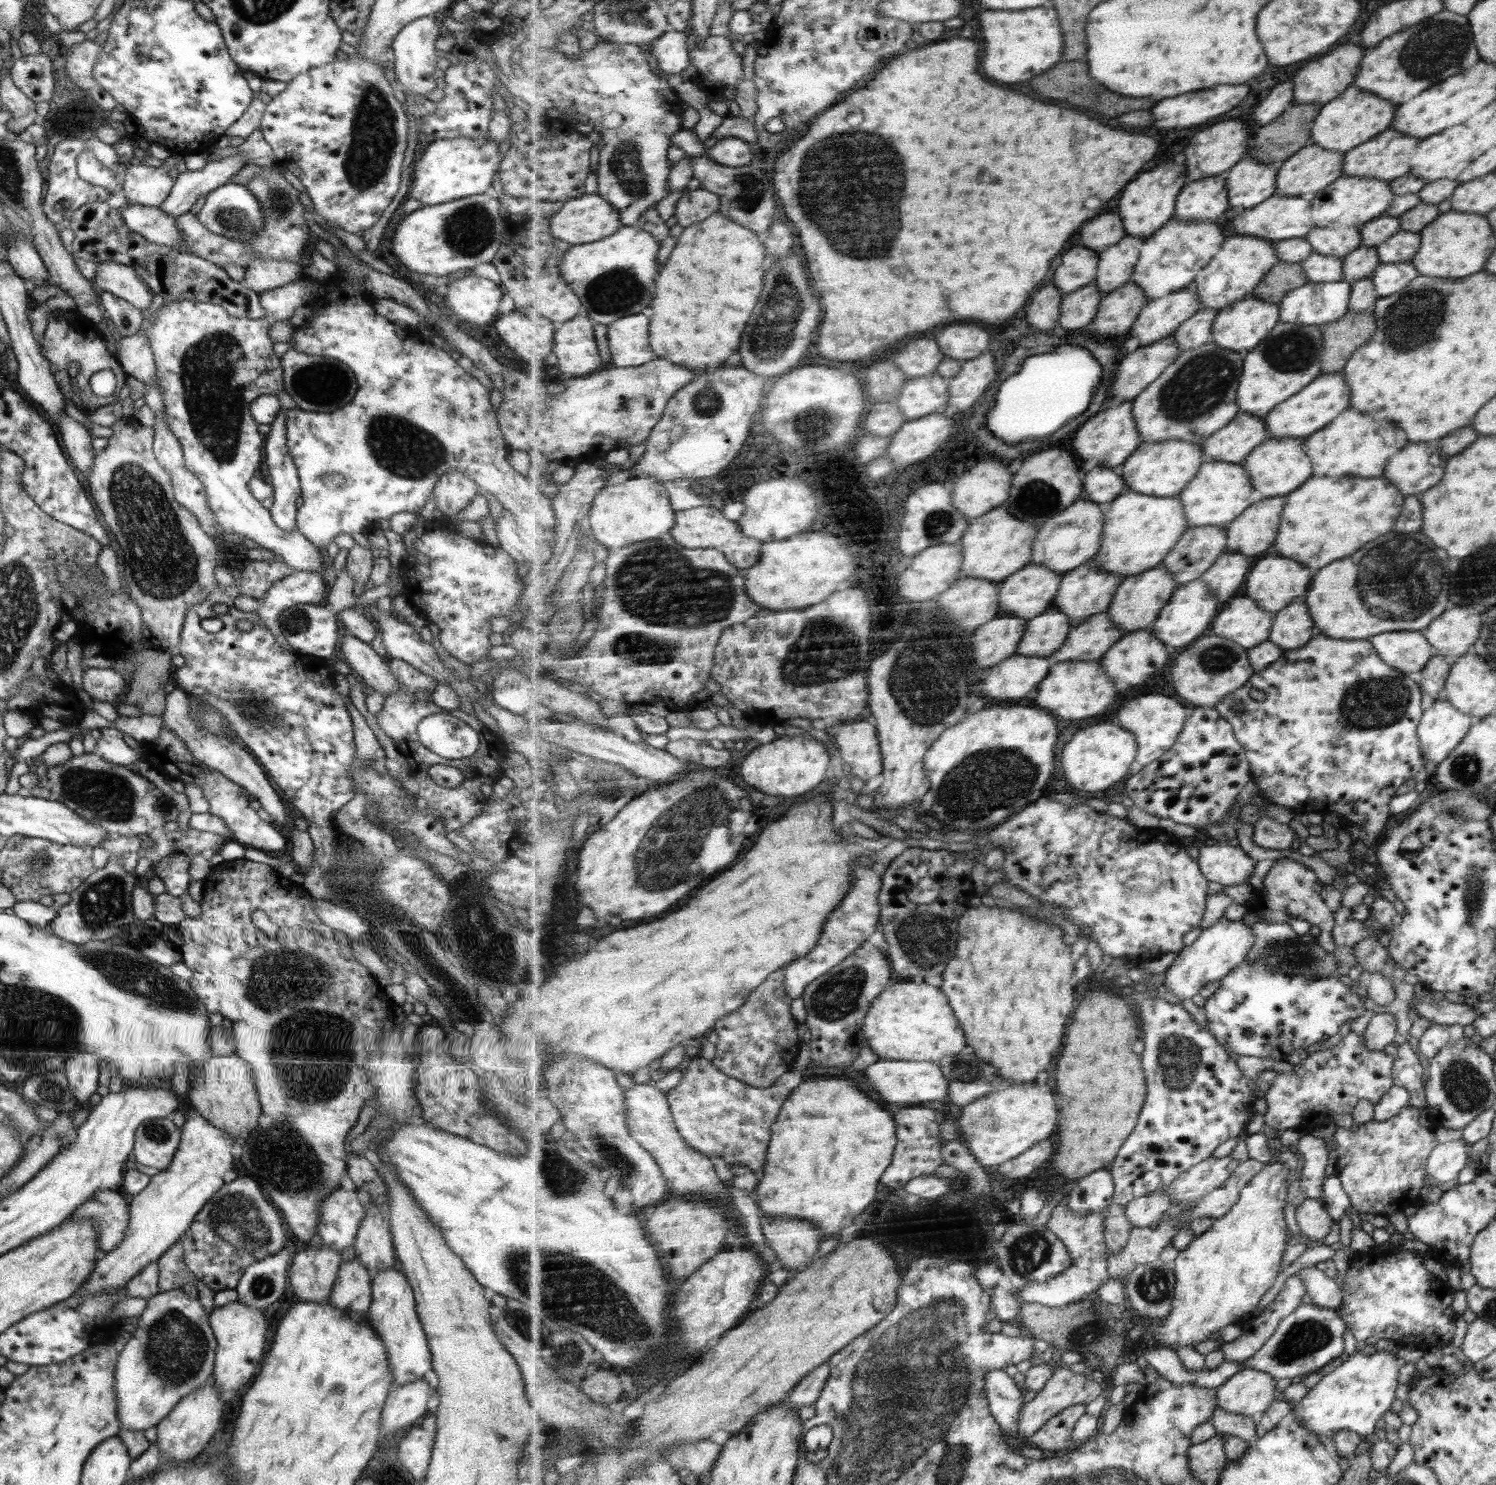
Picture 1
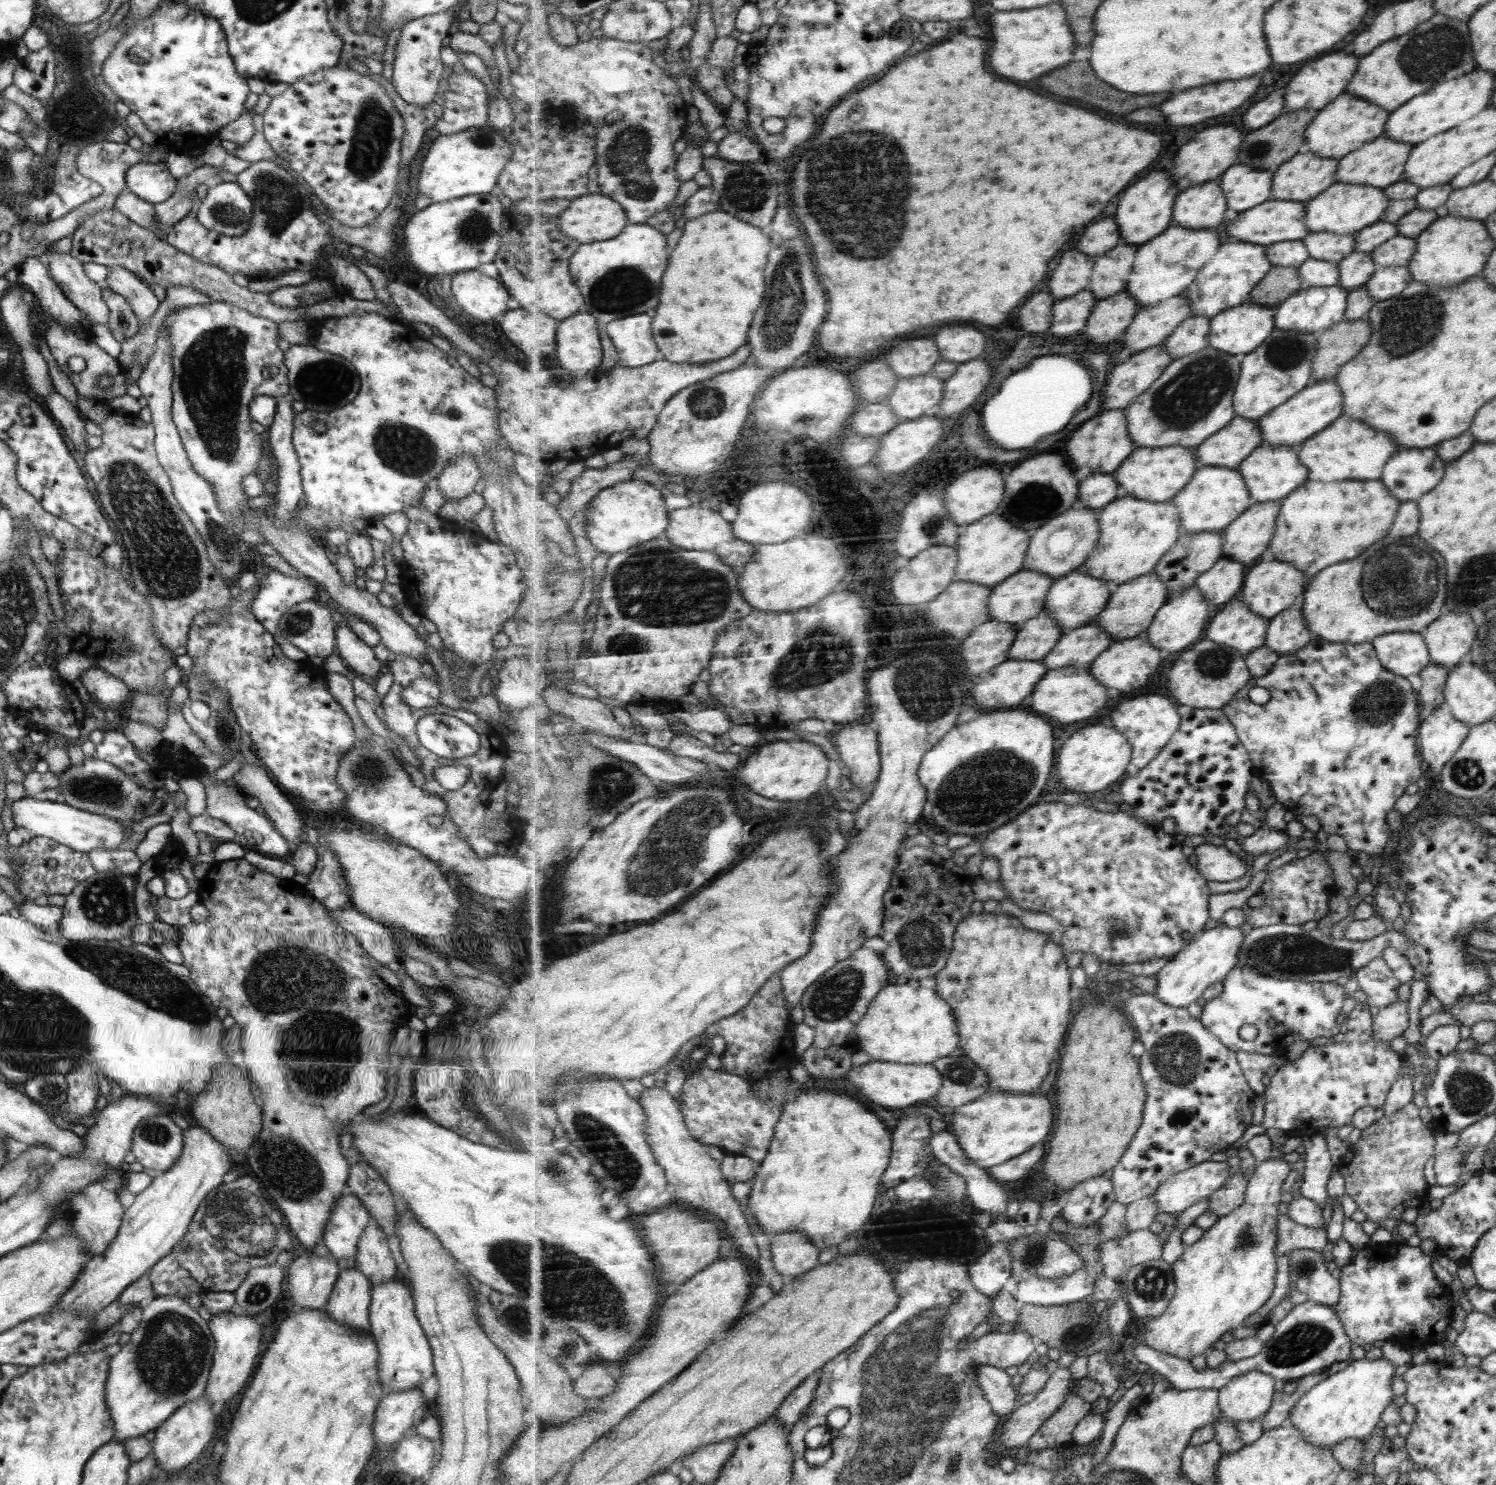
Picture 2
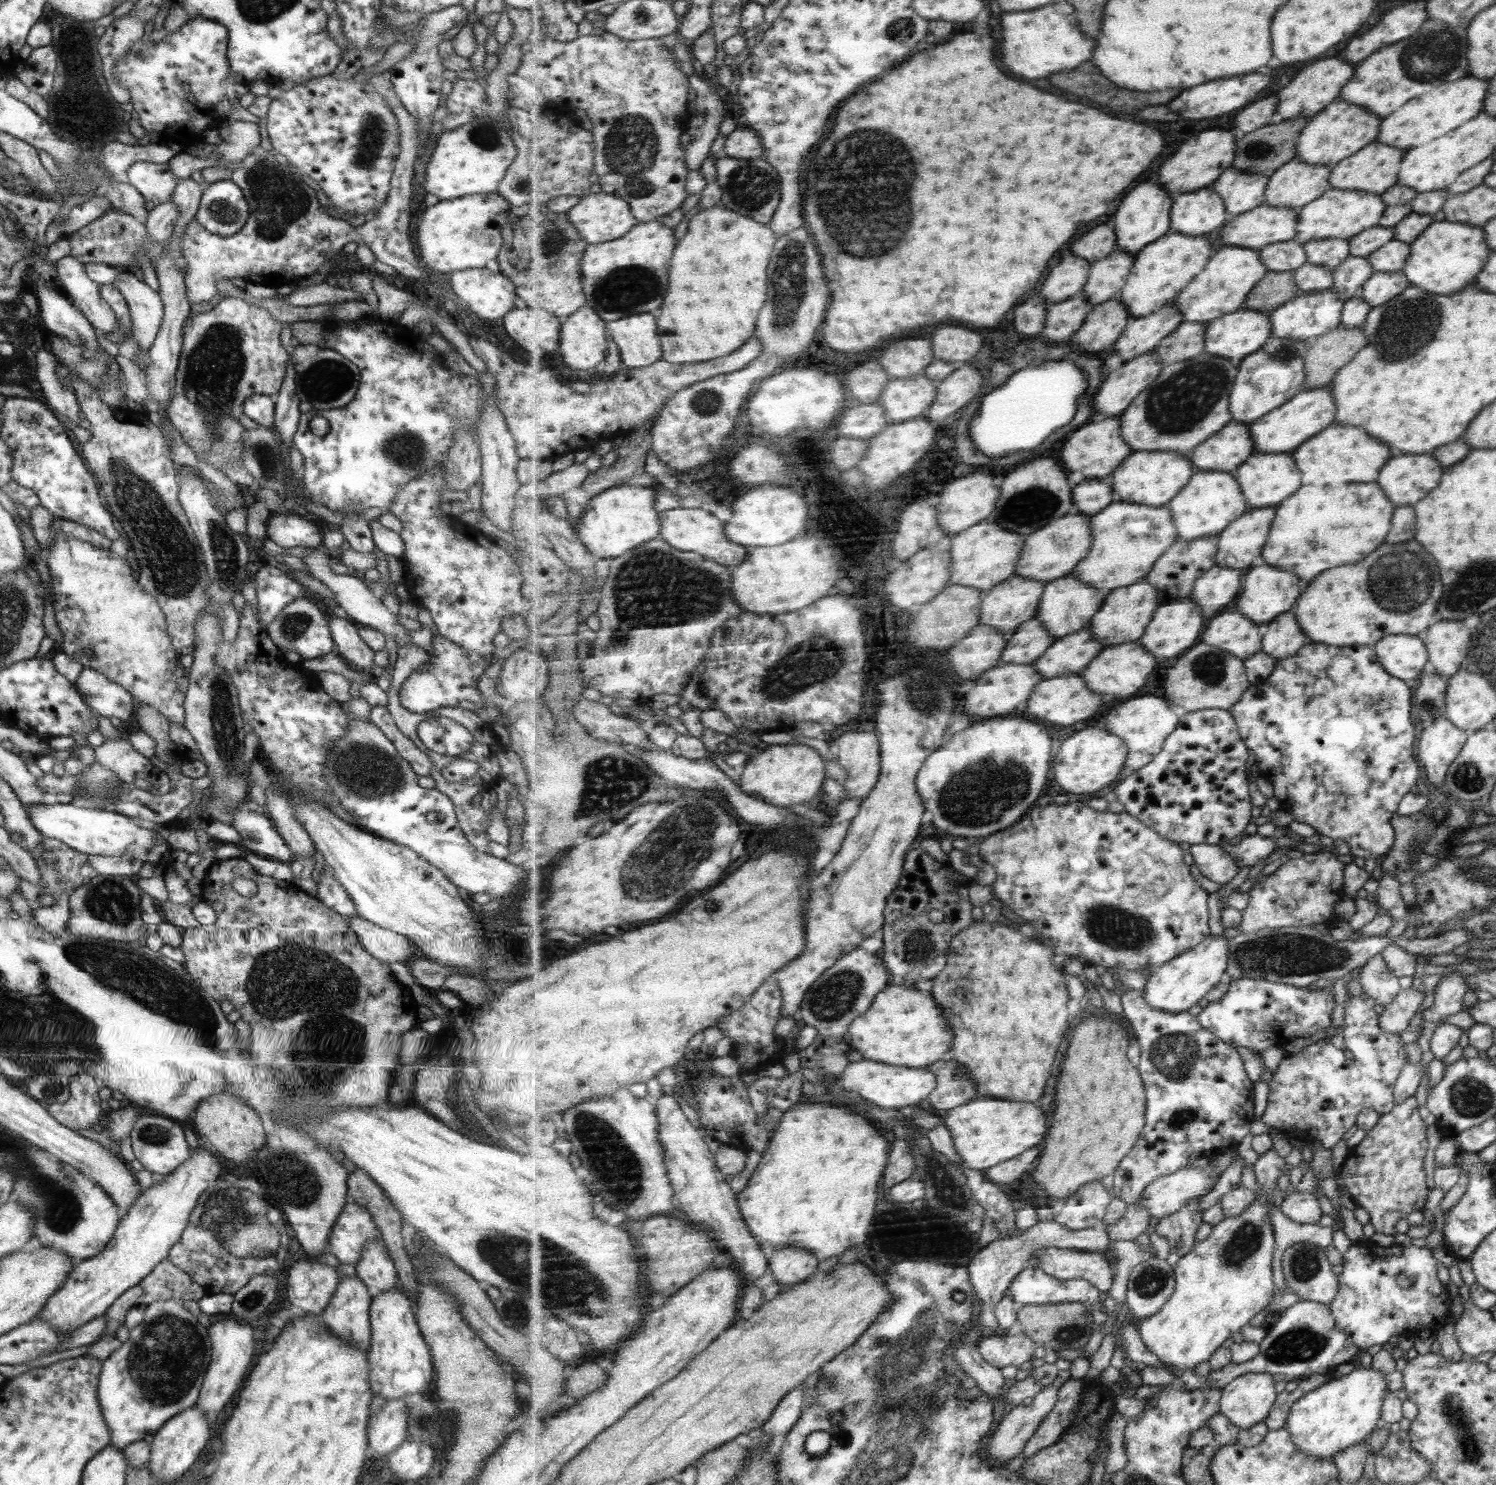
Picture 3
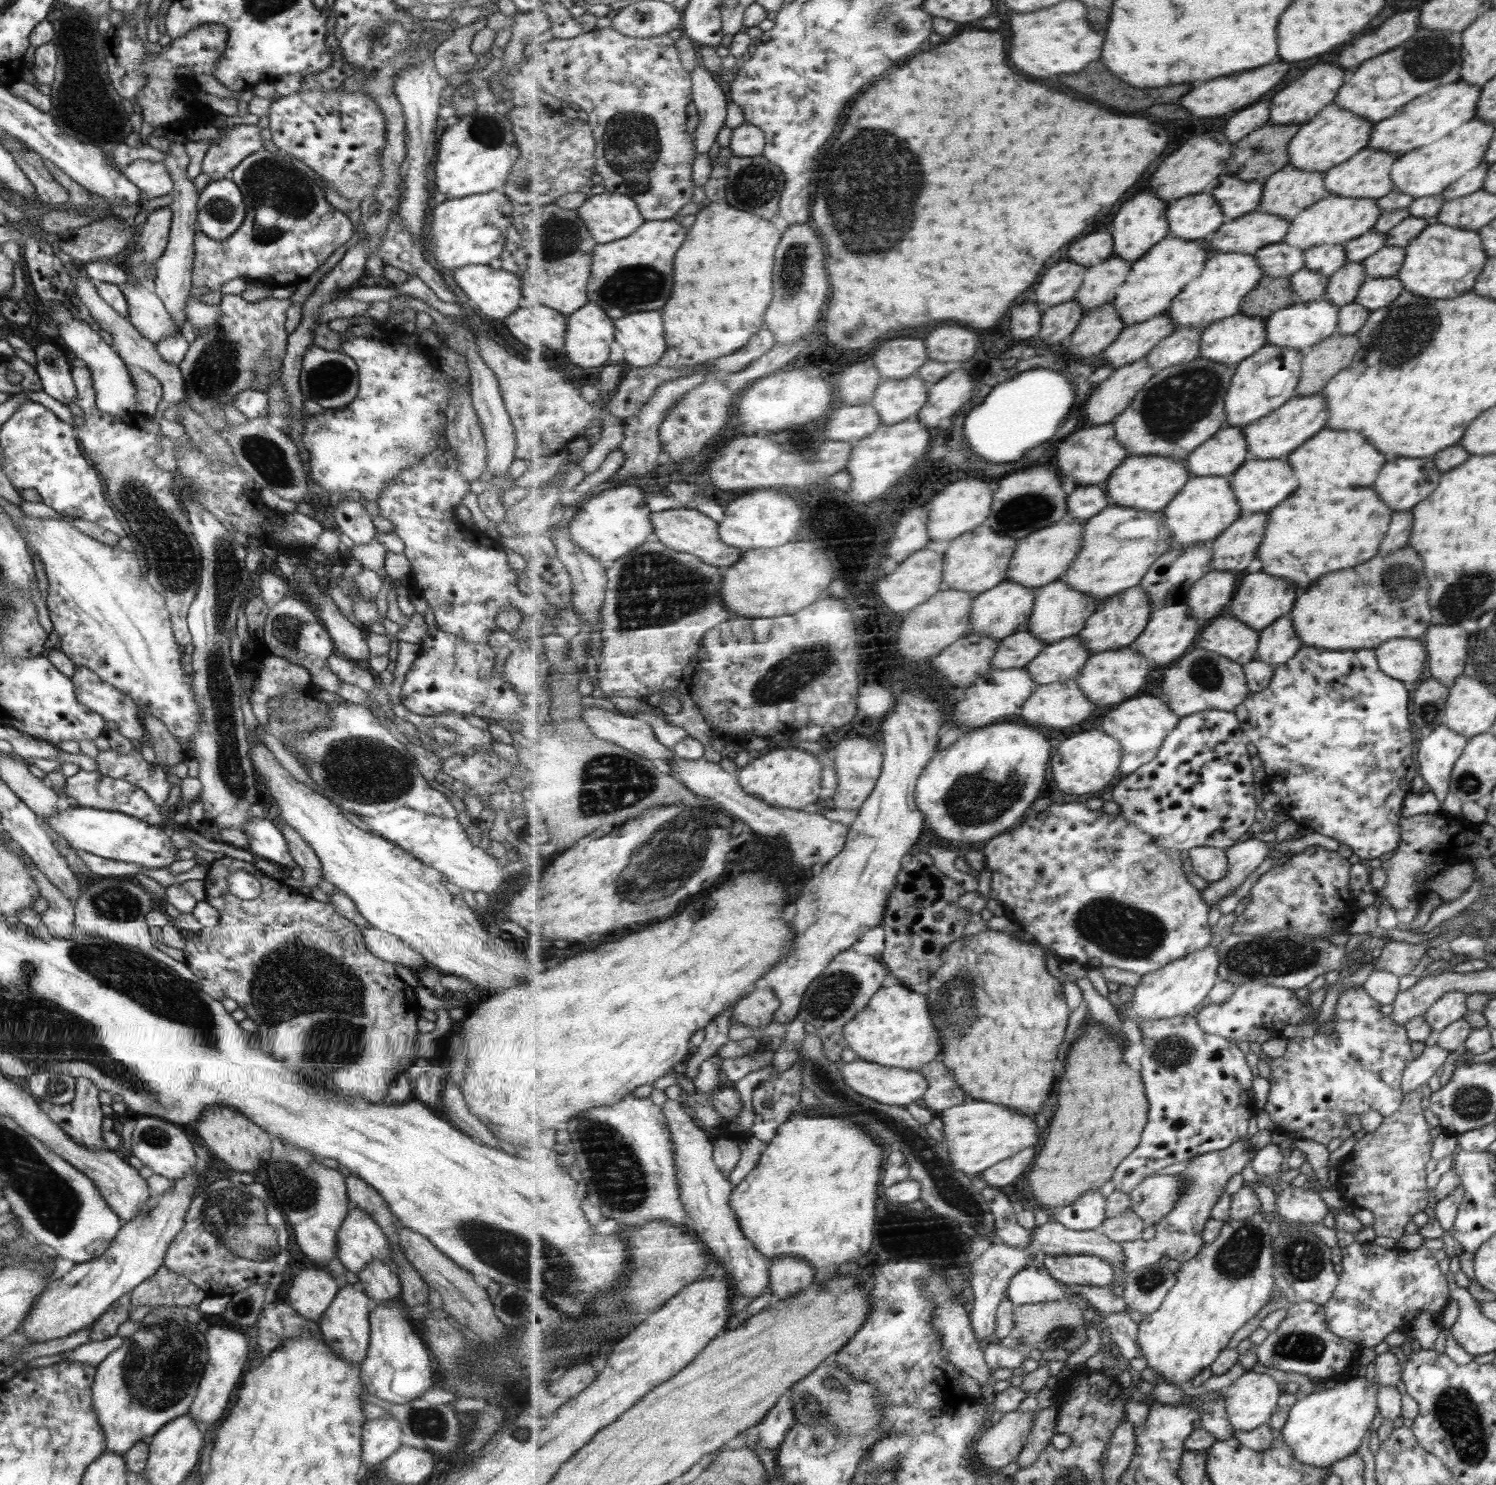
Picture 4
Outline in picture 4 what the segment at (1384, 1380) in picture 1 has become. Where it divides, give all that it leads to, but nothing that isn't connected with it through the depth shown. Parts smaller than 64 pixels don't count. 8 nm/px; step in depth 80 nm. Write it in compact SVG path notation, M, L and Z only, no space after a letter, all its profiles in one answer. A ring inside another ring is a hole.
M1357 1375L1299 1400L1291 1410L1283 1432L1297 1457L1307 1465L1328 1469L1337 1460L1356 1452L1379 1409L1376 1406L1376 1385Z

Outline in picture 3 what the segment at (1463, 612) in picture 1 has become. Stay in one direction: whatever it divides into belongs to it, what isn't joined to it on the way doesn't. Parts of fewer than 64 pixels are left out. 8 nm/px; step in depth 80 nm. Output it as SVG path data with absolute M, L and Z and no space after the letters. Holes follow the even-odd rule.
M1441 620L1432 623L1421 635L1438 676L1452 678L1464 666L1471 631L1464 622Z

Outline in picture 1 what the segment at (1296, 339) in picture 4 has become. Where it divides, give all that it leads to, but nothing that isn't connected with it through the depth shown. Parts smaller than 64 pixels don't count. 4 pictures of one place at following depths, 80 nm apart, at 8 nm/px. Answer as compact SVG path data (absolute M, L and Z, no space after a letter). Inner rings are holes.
M1344 280L1310 282L1290 291L1281 305L1281 320L1289 323L1324 325L1349 311L1351 284Z

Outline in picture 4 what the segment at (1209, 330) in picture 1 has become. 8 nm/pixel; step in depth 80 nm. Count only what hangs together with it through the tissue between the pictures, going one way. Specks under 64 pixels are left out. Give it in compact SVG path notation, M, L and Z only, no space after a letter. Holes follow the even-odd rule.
M1196 327L1177 328L1150 352L1150 364L1162 370L1202 357L1203 331Z

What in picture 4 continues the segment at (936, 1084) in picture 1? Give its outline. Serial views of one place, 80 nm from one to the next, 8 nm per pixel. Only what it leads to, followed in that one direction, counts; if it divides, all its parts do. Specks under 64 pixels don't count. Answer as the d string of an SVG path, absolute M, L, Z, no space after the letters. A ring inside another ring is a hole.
M857 1058L855 1061L842 1065L843 1075L846 1083L864 1094L864 1096L882 1102L882 1104L892 1104L892 1106L908 1106L908 1104L922 1103L924 1095L930 1089L930 1080L921 1071L913 1071L893 1066L884 1066L878 1063L869 1062L865 1059Z

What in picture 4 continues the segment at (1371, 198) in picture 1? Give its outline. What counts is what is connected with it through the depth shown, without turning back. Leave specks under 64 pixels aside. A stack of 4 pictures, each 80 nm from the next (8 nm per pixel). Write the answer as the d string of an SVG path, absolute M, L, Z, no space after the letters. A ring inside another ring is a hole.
M1328 194L1322 202L1311 205L1291 222L1290 234L1285 242L1303 248L1307 251L1314 246L1323 244L1341 244L1352 238L1358 238L1368 232L1376 224L1381 215L1377 200L1370 198L1342 198L1336 194Z

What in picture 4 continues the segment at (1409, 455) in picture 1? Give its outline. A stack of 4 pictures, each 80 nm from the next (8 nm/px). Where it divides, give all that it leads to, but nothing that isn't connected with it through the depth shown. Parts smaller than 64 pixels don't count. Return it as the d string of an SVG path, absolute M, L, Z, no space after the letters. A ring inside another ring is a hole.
M1398 458L1390 459L1386 462L1386 470L1380 472L1372 488L1381 495L1382 502L1393 511L1410 511L1418 504L1430 496L1430 493L1438 486L1442 472L1434 464L1432 458Z

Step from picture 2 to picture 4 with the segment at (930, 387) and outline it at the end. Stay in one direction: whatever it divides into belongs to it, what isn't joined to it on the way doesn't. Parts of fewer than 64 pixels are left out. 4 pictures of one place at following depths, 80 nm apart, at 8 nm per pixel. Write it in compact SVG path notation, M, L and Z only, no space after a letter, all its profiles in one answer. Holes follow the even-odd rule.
M919 375L906 379L884 377L871 403L882 415L884 425L916 419L929 401L928 383Z

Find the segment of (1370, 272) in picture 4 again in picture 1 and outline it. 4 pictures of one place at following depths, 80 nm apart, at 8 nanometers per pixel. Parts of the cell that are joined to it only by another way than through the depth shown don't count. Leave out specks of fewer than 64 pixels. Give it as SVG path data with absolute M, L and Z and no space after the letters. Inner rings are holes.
M1400 229L1396 234L1375 247L1381 263L1408 262L1414 258L1421 243L1421 236L1417 232Z

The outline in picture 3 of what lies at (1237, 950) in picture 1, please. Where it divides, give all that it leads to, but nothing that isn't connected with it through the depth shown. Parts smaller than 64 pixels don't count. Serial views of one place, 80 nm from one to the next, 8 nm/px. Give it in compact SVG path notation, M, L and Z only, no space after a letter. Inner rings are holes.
M1225 931L1224 935L1210 935L1202 944L1187 950L1180 957L1167 962L1149 975L1149 985L1144 990L1149 1003L1156 1010L1167 1010L1172 1013L1186 1012L1200 1004L1210 991L1220 984L1231 961L1231 939L1235 932Z

